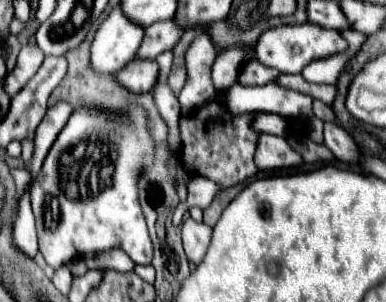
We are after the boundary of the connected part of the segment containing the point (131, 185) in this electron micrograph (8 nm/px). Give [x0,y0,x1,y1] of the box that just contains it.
[31,105,155,269]

